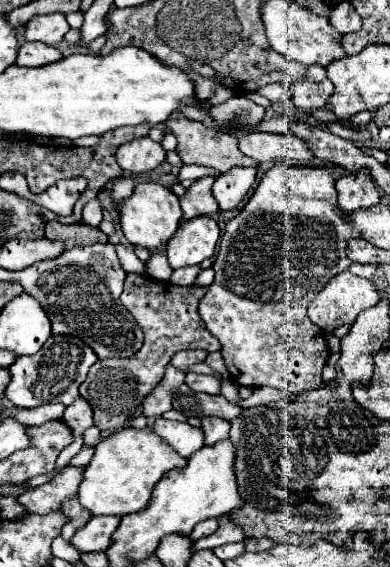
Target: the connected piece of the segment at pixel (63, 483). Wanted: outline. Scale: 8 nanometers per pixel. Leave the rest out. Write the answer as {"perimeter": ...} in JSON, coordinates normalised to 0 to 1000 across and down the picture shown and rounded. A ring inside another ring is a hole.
{"perimeter":[[[167,824],[167,831],[151,834],[136,848],[54,869],[44,877],[49,891],[59,891],[74,905],[131,905],[151,898],[162,880],[197,869],[213,827],[218,824]]]}

